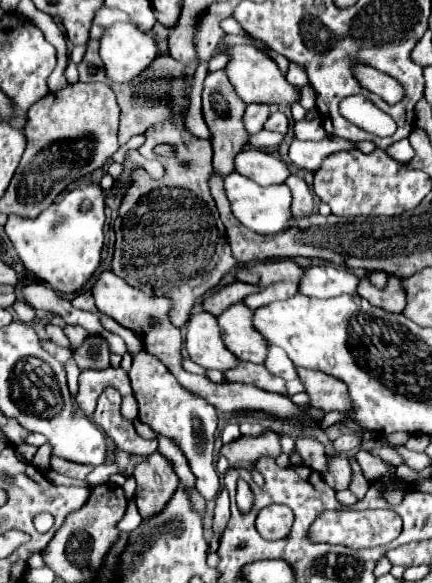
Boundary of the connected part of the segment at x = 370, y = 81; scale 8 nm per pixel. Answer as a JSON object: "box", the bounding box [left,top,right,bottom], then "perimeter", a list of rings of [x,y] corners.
{"box":[351,63,403,103],"perimeter":[[[355,63],[351,67],[353,71],[353,77],[359,81],[359,85],[375,95],[379,95],[381,99],[385,99],[387,103],[397,103],[401,97],[403,97],[403,87],[393,79],[389,77],[387,73],[381,73],[369,65],[363,65],[363,63]]]}

